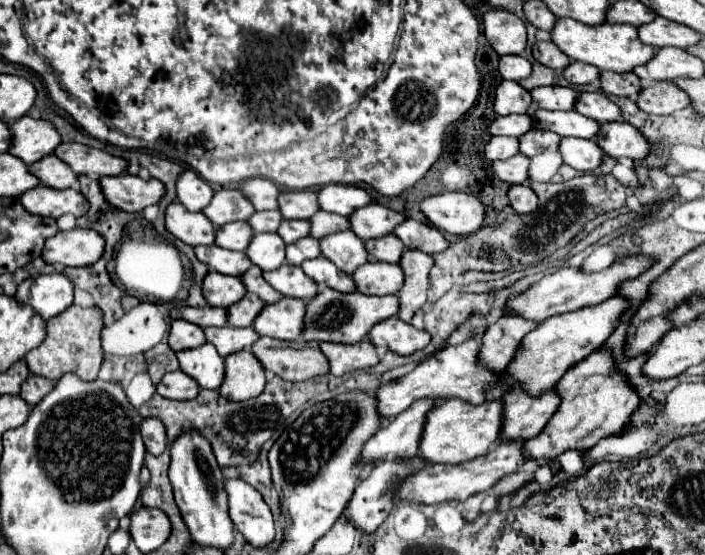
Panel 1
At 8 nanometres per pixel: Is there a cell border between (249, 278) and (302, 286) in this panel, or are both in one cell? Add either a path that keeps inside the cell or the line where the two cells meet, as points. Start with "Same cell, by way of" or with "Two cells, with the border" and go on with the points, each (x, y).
Two cells, with the border (263, 272), (264, 279), (276, 291), (278, 291), (279, 294), (282, 294), (283, 297)

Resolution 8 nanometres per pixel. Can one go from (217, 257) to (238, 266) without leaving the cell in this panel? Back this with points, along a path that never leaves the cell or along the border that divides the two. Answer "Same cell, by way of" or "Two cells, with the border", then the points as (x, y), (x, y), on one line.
Same cell, by way of (229, 267)

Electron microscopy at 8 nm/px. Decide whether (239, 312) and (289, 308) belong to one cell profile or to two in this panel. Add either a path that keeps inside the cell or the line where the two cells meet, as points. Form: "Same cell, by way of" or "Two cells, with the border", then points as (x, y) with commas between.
Two cells, with the border (252, 326), (254, 319), (256, 318), (256, 315), (258, 315), (258, 313), (260, 313), (260, 311), (265, 307), (265, 304)

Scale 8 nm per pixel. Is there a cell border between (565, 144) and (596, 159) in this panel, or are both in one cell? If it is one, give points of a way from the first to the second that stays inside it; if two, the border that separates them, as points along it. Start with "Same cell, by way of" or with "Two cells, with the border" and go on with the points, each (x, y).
Same cell, by way of (595, 158)

